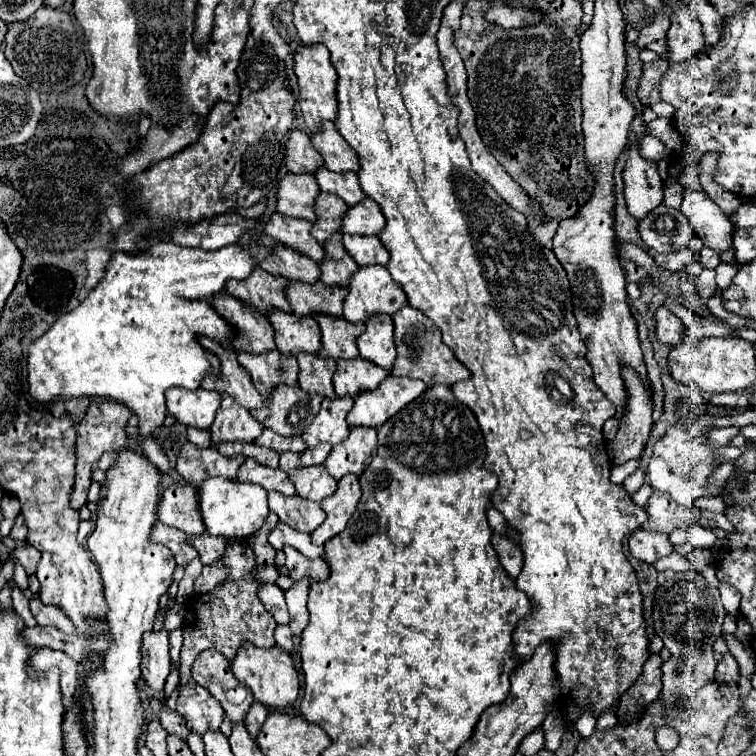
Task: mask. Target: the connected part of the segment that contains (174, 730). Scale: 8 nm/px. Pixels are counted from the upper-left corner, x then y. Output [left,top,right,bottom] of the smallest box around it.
[160,705,188,739]

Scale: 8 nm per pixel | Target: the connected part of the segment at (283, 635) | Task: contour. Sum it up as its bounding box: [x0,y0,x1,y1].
[274,625,292,653]

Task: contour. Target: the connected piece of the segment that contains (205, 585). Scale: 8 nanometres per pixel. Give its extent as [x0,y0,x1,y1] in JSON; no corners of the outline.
[194,561,226,593]

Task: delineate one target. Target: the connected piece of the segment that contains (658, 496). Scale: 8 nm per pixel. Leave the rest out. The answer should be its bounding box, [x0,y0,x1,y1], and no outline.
[642,491,696,533]

